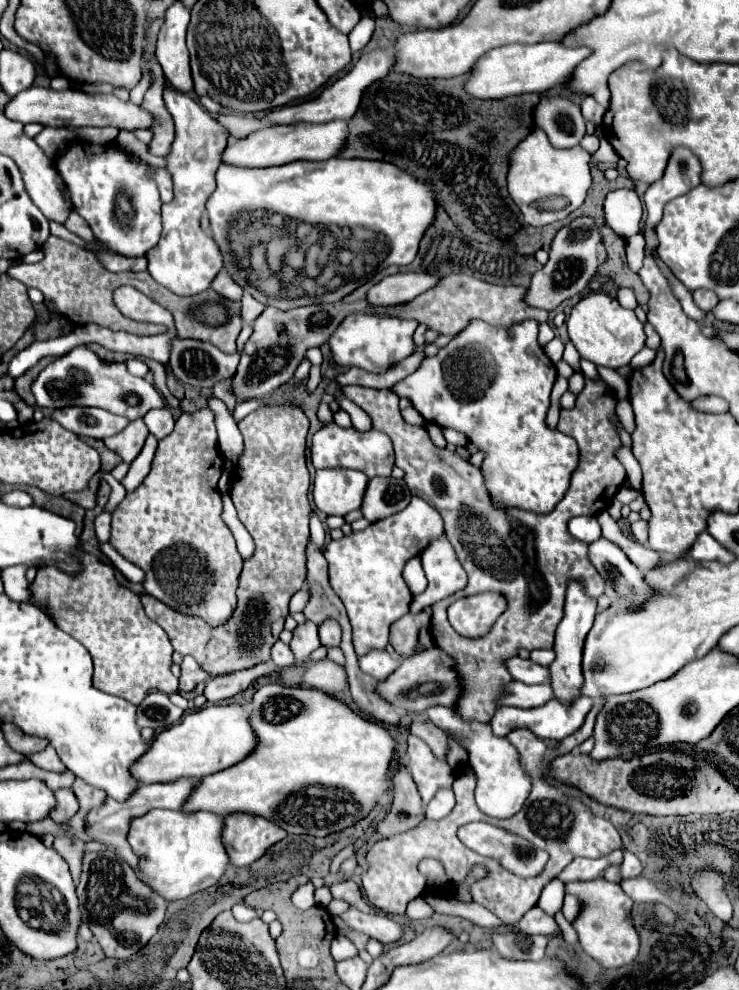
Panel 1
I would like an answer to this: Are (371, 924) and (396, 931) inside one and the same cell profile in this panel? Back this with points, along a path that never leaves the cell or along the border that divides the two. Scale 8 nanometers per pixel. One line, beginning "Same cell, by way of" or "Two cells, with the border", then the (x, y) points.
Same cell, by way of (384, 930)

